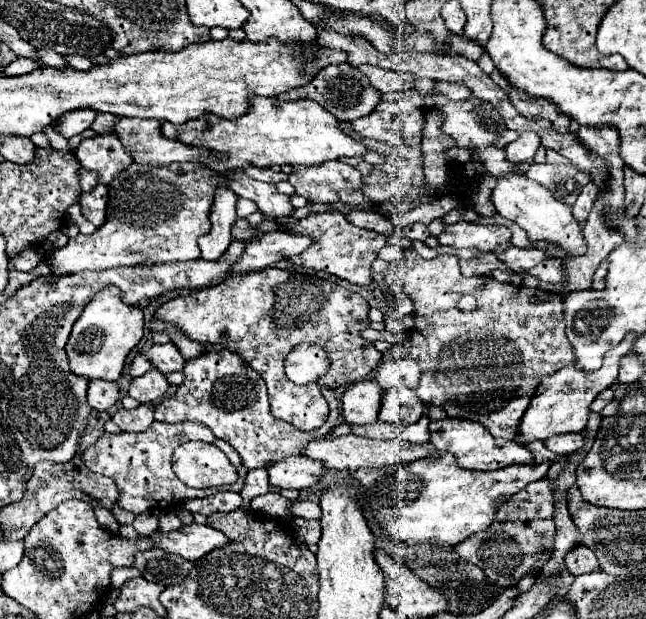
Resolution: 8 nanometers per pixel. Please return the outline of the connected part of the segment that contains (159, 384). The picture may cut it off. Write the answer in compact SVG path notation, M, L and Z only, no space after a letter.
M146 372L144 376L140 378L134 378L132 380L132 386L130 386L130 396L142 404L146 402L158 402L162 398L162 394L168 390L168 380L166 376L162 376L160 372Z

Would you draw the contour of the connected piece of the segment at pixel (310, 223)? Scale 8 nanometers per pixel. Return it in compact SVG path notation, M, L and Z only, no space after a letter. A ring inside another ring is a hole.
M330 210L330 212L310 212L306 218L298 220L298 224L288 230L292 234L310 236L314 242L310 248L306 248L300 256L290 256L288 260L296 266L304 266L310 270L320 270L332 276L338 276L342 280L348 280L352 284L366 286L372 282L372 262L376 260L376 254L382 246L386 246L386 238L378 232L364 230L348 222L348 218L342 212Z

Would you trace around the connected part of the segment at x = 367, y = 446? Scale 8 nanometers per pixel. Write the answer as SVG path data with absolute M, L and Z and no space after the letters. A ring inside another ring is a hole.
M354 434L348 436L338 436L332 440L312 440L302 454L322 460L326 468L330 470L348 470L354 472L358 468L382 468L388 464L406 464L412 460L420 460L420 458L428 458L434 454L434 448L430 446L422 446L422 444L412 444L406 440L372 440L372 438L358 438Z

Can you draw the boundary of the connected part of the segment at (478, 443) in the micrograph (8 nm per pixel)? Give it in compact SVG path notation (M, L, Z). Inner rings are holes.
M444 418L444 420L430 422L430 444L436 450L452 452L458 464L468 470L500 470L512 464L534 464L534 456L528 448L512 440L492 438L490 432L486 432L486 428L482 428L480 424L474 424L472 420Z

